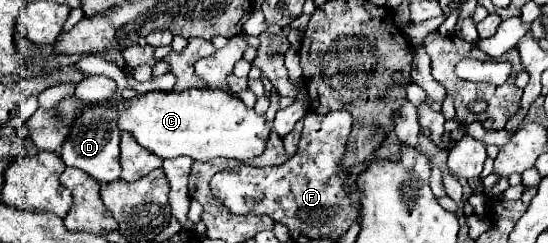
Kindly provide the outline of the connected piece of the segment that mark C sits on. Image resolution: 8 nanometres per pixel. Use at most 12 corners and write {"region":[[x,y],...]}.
{"region":[[219,88],[119,100],[159,158],[251,160],[265,116]]}

